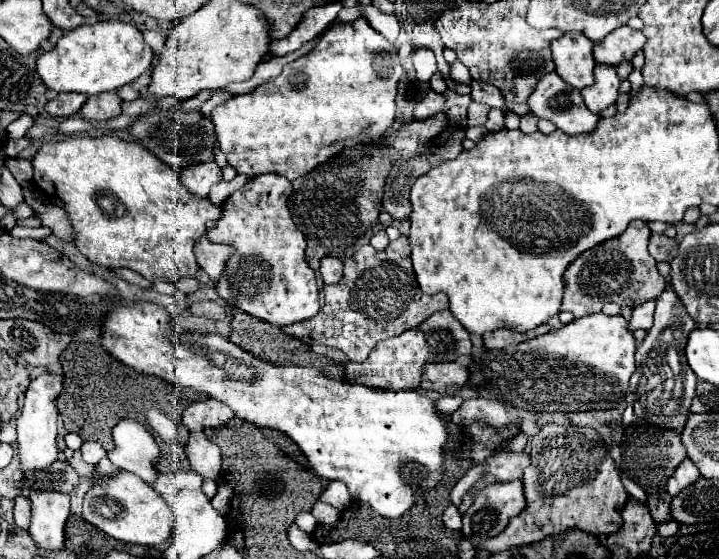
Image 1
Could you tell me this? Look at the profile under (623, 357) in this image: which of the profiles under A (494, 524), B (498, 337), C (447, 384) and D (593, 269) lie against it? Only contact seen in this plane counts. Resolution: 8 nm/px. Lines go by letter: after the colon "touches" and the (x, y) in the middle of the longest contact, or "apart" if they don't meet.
A: apart
B: touches (496, 348)
C: touches (467, 375)
D: touches (588, 314)

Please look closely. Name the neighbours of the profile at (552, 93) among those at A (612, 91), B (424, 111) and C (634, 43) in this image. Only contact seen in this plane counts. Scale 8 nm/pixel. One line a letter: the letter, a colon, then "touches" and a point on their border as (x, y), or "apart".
A: touches (586, 104)
B: apart
C: apart

